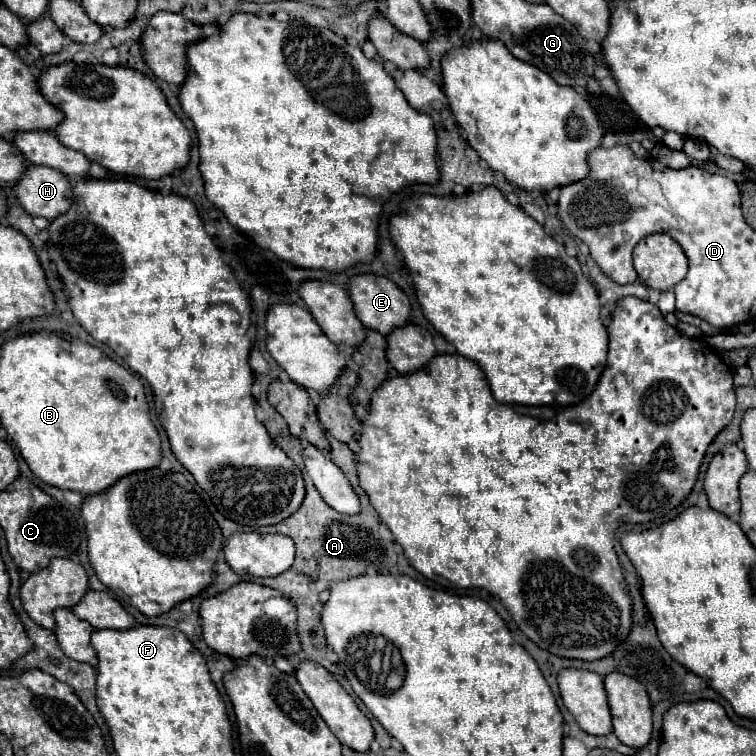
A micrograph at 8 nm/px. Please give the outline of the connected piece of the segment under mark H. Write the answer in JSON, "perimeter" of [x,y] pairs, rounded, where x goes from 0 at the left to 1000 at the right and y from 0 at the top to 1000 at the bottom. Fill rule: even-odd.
{"perimeter":[[[37,220],[19,243],[19,257],[40,286],[58,286],[63,291],[87,280],[95,267],[87,233],[63,220]]]}

